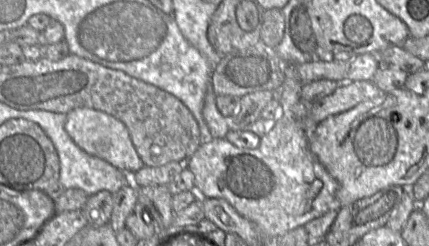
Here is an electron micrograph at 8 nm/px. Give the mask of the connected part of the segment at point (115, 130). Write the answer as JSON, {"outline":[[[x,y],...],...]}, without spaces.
{"outline":[[[86,107],[75,108],[66,114],[64,128],[78,147],[121,171],[136,172],[145,165],[132,143],[126,125],[103,111]]]}

